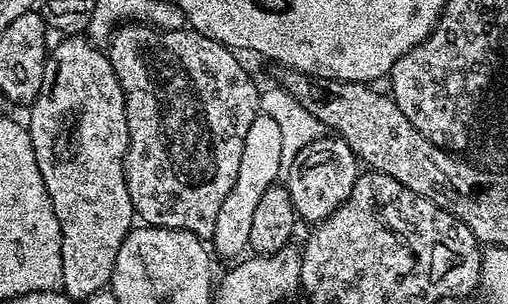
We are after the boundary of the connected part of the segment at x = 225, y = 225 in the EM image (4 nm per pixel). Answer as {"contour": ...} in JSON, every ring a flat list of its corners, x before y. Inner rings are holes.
{"contour":[[264,112,256,115,254,122,250,123,250,128,243,140,242,158,238,165,238,175,235,176,234,187,226,195,225,202,222,203,221,210,218,211,217,222,210,238,213,250,219,257,241,256,248,249,251,220,254,219,255,208,258,207,259,200,262,199,262,192,268,186,275,184,281,176,282,161,282,131,279,130,278,123]]}

